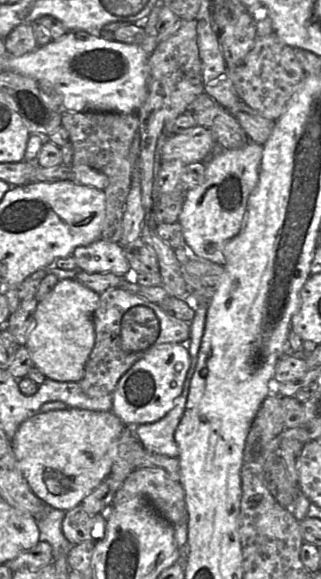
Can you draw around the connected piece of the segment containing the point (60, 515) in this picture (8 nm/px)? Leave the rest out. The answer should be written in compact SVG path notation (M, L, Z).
M47 507L44 517L38 519L40 540L47 541L53 549L53 560L66 556L72 548L62 531L62 522L67 511Z

